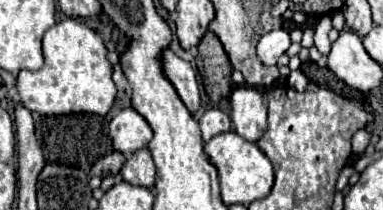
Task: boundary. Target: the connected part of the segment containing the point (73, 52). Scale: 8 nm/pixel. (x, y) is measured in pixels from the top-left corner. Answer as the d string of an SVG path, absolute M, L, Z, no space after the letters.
M63 19L43 35L43 57L45 65L39 71L21 71L17 77L17 91L27 109L41 115L107 115L117 89L111 79L113 67L107 59L105 41L97 31L81 21Z

